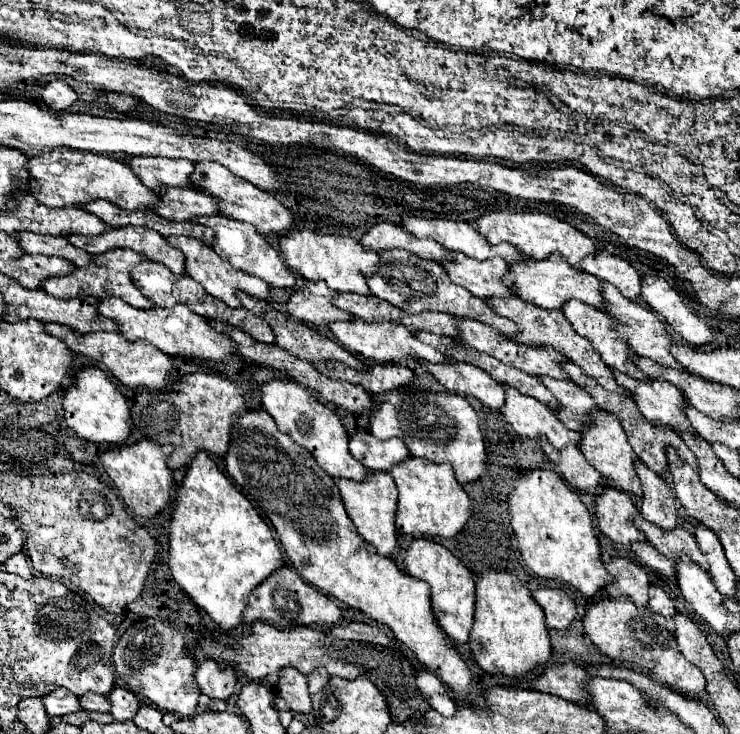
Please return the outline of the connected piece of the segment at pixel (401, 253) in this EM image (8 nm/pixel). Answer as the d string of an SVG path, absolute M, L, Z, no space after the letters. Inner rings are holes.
M389 250L389 252L383 252L381 258L383 258L383 262L381 262L379 272L367 282L373 296L387 300L393 306L397 306L405 312L411 312L411 314L419 314L419 312L427 312L427 310L429 312L447 312L447 314L455 314L459 318L471 318L471 320L491 324L505 336L519 334L519 328L515 326L515 322L497 316L485 300L479 300L479 298L471 296L463 286L453 284L451 278L447 278L445 268L439 266L437 262L423 260L405 250Z

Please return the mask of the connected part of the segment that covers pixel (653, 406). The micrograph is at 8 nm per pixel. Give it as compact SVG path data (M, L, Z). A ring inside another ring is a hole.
M615 370L613 374L617 384L631 392L633 400L637 402L639 410L647 420L651 420L653 424L669 426L671 430L695 432L685 416L687 398L683 396L683 392L679 392L679 388L675 388L675 384L655 378L651 378L649 382L639 382Z

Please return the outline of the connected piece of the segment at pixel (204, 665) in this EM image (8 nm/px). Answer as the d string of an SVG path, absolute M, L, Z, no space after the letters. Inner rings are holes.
M215 660L199 662L199 668L195 672L195 680L197 680L201 692L207 694L209 698L227 700L237 686L235 670L233 668L223 668Z

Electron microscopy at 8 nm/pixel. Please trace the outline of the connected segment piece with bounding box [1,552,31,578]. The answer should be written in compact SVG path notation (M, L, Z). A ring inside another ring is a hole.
M17 552L15 556L11 556L1 568L3 568L5 572L15 572L15 574L19 574L19 576L23 576L23 578L29 578L29 576L31 576L31 568L29 568L27 558L25 558L23 552Z

